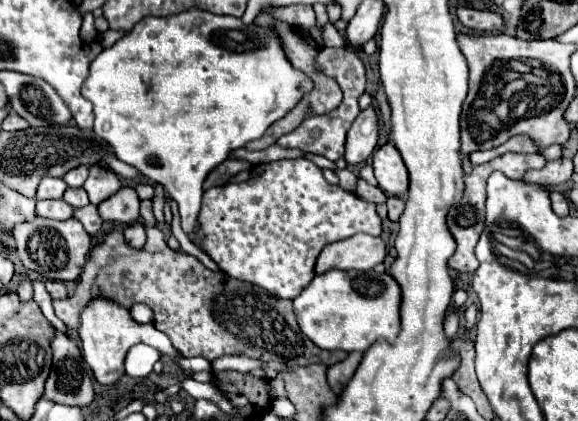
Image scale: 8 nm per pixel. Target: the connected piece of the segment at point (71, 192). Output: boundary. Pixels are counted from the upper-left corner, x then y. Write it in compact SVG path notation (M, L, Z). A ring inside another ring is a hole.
M67 188L67 190L65 190L65 196L63 196L63 200L65 200L67 204L71 204L73 208L81 208L81 206L89 204L87 192L85 192L83 188Z

